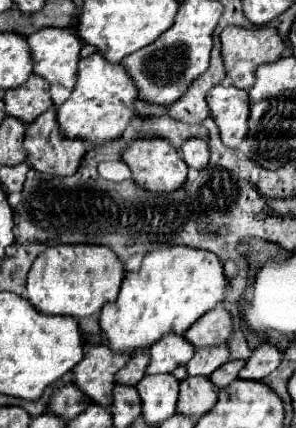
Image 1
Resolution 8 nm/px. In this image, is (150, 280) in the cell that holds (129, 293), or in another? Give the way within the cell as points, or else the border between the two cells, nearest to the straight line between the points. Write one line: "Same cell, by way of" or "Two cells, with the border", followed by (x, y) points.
Same cell, by way of (145, 293)

